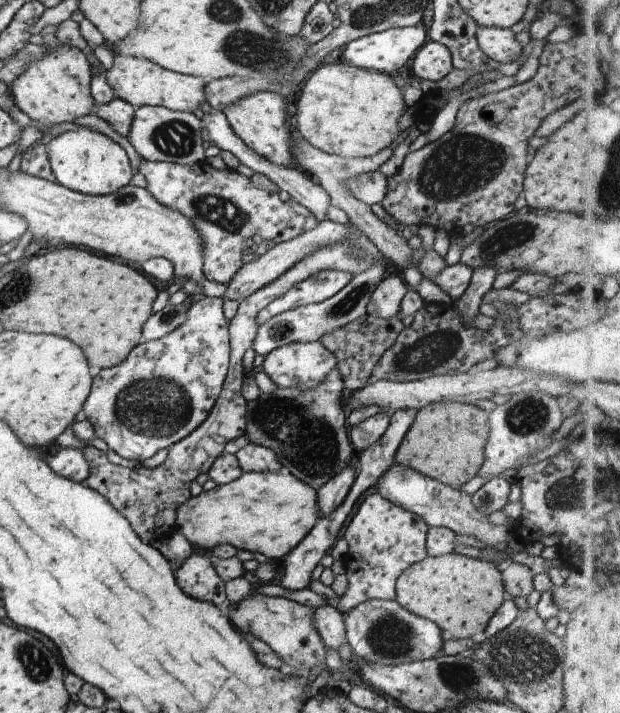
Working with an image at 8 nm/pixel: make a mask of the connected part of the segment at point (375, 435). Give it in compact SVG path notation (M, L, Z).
M388 410L378 412L358 426L348 428L349 440L354 450L358 453L372 446L386 432L390 417L391 412Z

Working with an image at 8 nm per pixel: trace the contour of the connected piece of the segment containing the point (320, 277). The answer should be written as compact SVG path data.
M322 270L314 276L294 284L286 294L273 300L265 309L260 310L256 320L259 325L268 322L273 316L282 314L295 307L306 306L322 302L337 292L340 292L350 280L352 275L346 271Z

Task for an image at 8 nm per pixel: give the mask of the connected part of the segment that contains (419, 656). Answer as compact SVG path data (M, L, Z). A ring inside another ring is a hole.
M370 599L351 608L345 619L348 644L362 660L372 664L402 664L434 658L440 653L440 629L427 618L406 610L396 600Z

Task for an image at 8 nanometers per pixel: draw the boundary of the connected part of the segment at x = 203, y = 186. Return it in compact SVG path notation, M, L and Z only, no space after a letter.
M142 159L138 170L145 176L146 189L155 200L182 212L202 236L203 280L228 284L242 266L242 256L249 252L244 244L249 238L260 236L276 244L283 243L314 230L319 223L302 204L296 200L282 200L279 192L256 188L252 180L238 173L235 167L215 169L207 162L182 166Z

